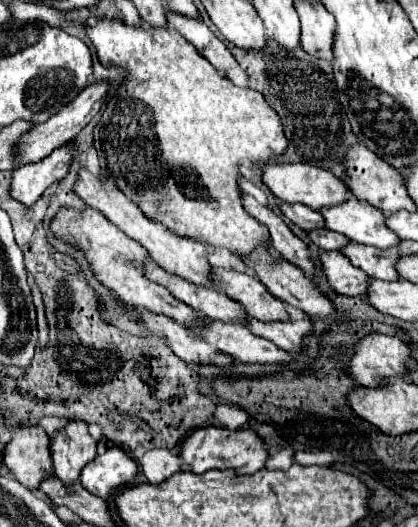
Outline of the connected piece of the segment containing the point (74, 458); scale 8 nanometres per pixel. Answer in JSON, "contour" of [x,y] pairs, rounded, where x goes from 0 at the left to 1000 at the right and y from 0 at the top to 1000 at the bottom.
{"contour":[[[165,799],[122,833],[127,890],[146,917],[184,917],[208,879],[232,867],[232,837],[213,825],[208,803]]]}

